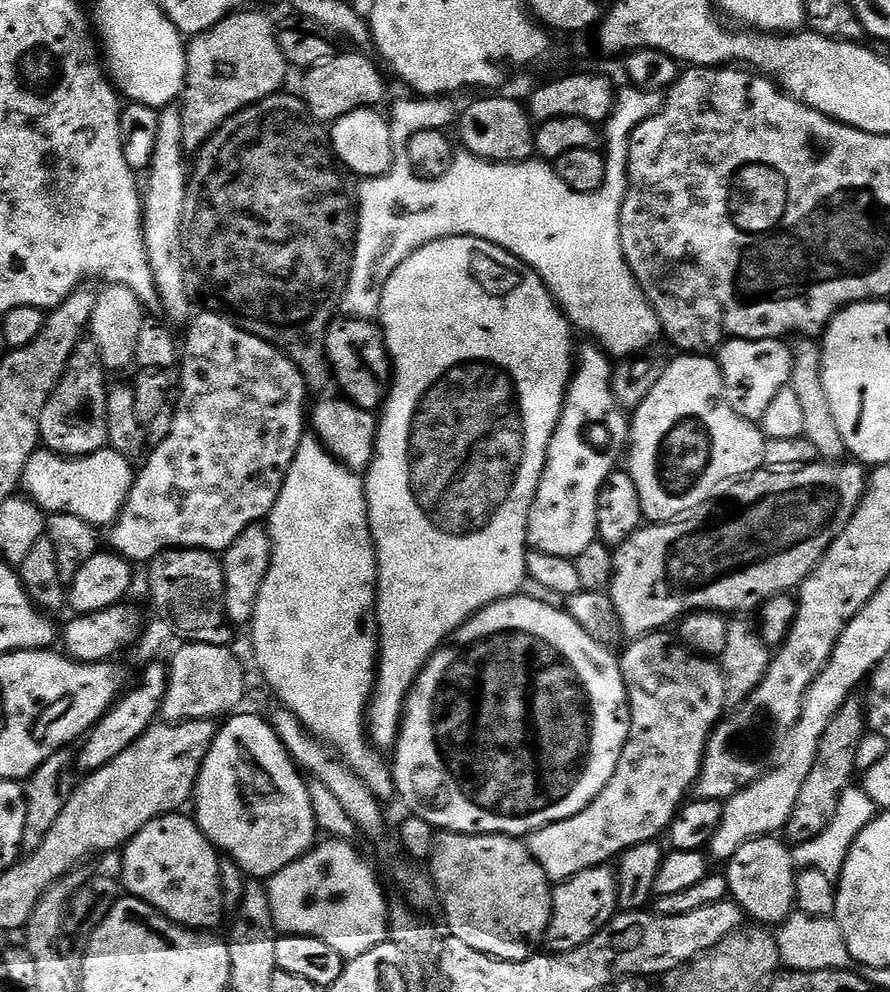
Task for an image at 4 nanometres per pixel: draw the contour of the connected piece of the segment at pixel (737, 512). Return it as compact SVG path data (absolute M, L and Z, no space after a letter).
M817 462L806 464L803 468L795 470L761 470L753 472L735 481L731 487L713 496L706 503L701 504L687 518L681 518L675 522L652 522L647 526L641 526L630 539L622 542L619 548L615 549L612 558L614 574L612 575L610 595L625 637L647 636L650 632L667 629L669 627L667 624L674 623L673 625L675 625L681 618L690 616L694 612L748 614L751 608L753 610L759 609L767 600L772 599L774 596L788 594L793 590L799 589L800 583L812 573L814 566L818 566L818 562L824 557L826 550L832 545L836 535L848 525L850 518L854 518L854 510L858 510L858 506L864 497L866 487L865 465L859 462L848 463Z

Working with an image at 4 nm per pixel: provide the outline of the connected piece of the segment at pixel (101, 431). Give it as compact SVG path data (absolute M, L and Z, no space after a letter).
M91 338L81 340L70 358L62 379L56 383L51 398L46 402L40 419L40 438L43 447L59 456L89 456L108 447L106 430L106 402L109 381L104 381L106 369L98 346Z

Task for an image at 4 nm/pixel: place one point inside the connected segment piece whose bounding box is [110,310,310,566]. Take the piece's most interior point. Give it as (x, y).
(241, 419)

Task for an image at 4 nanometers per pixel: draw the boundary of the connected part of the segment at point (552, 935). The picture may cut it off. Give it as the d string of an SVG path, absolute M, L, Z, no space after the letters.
M601 866L582 870L574 878L555 885L552 894L552 917L548 923L546 948L548 952L569 952L594 938L602 926L611 922L617 915L620 903L620 885L615 871Z

